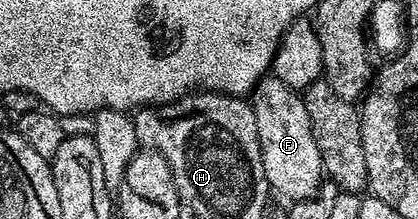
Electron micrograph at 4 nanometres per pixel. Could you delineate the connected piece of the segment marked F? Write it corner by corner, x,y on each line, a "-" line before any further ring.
268,75
262,77
258,83
256,83
254,89
249,94
249,104
253,111
253,119
257,119
257,135
259,136
259,142
261,143
261,163
265,167
265,179
268,186
272,190
275,189
283,197
288,197
288,202
294,203
296,201
308,201
311,197
316,196
320,192
319,184
325,181
325,174
323,172
323,164
321,163
321,151
317,151
317,142
313,139
313,127
309,127
309,111
305,111
305,103
302,96
296,90
285,87
285,83
281,83
281,79
277,79
274,75

